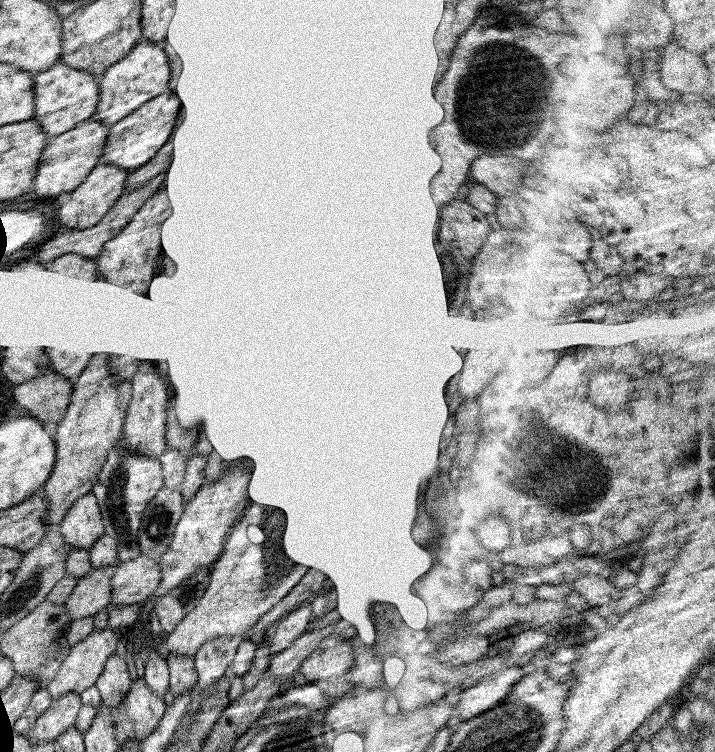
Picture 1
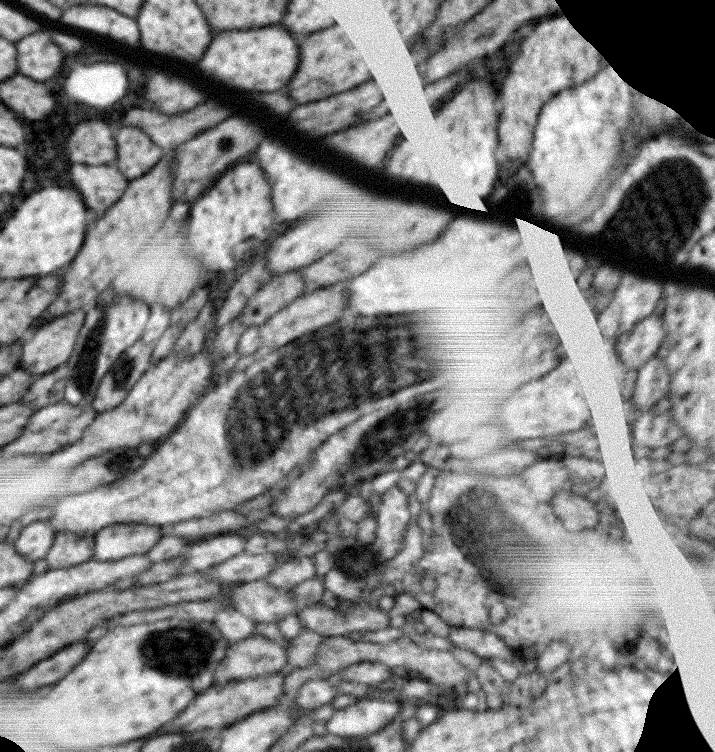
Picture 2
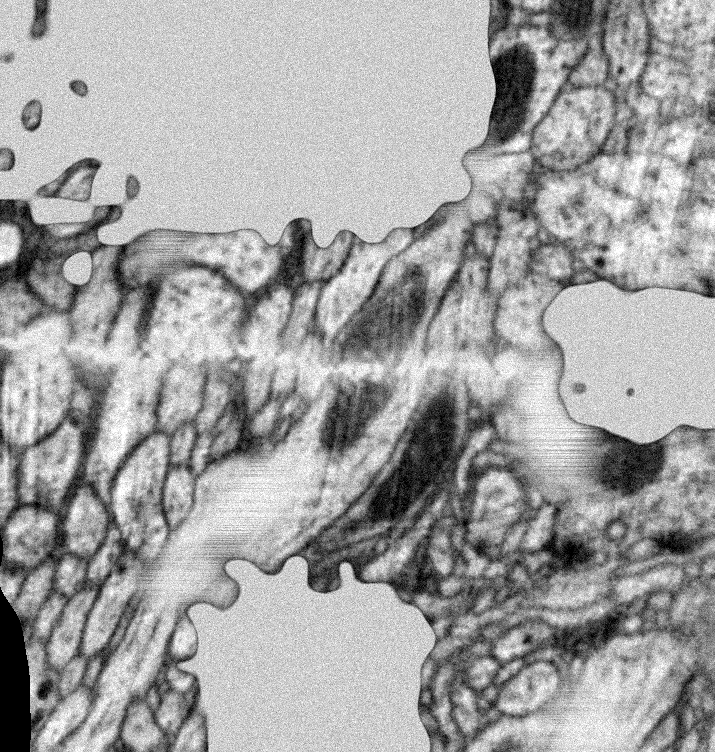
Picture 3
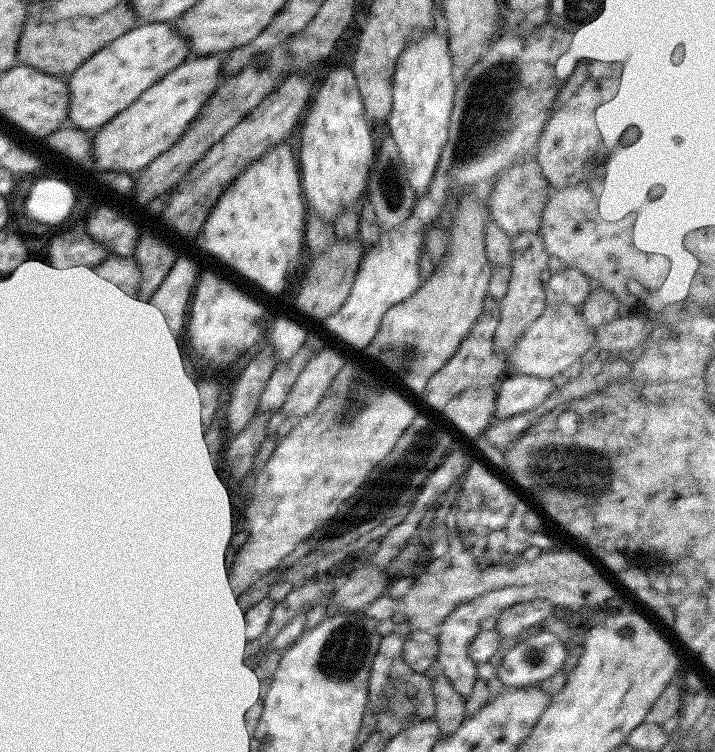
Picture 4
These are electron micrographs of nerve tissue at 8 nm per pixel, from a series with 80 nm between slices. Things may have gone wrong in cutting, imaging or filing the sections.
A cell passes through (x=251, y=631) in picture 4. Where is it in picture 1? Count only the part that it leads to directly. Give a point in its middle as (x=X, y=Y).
(x=212, y=658)

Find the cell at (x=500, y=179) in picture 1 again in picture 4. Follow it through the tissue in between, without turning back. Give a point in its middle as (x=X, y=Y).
(x=519, y=199)

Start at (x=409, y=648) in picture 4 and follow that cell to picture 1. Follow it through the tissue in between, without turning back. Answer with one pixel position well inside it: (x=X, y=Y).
(x=349, y=712)

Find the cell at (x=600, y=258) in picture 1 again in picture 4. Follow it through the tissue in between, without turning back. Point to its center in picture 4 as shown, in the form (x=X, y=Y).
(x=599, y=308)

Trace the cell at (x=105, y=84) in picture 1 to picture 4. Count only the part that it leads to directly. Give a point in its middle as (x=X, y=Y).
(x=109, y=80)

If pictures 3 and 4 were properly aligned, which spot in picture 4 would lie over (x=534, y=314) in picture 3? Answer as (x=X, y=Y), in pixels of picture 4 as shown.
(x=541, y=345)

